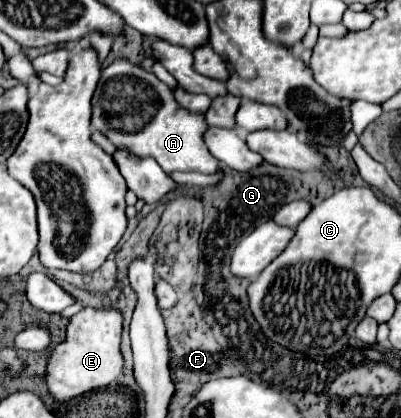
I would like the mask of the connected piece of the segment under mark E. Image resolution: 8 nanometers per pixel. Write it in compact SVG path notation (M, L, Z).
M85 307L81 313L71 317L67 325L67 335L61 343L55 345L55 351L47 367L47 385L53 399L67 401L91 389L115 383L125 369L121 355L121 331L123 331L123 313L115 307L113 309Z

